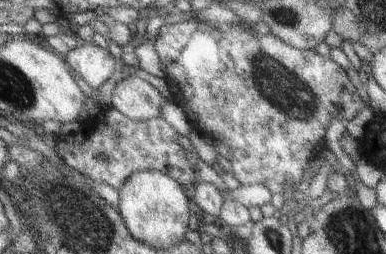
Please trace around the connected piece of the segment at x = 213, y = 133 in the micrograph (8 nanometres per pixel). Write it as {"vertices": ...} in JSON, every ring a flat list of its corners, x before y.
{"vertices":[[190,19,163,25,156,36,154,47,161,62,165,64,165,79,172,93,173,100,183,108,188,119,193,122,193,126,195,126,197,130,201,130,201,132,205,132,207,135,209,134,208,136,210,136,210,139,225,144,225,146,231,150,231,156,229,156,228,160,233,166,233,170,231,170,233,178,238,180,241,185,264,184,269,188,272,195,284,194,285,188,288,185,292,186,291,189,293,191,297,189,297,186,304,186,301,179,307,169,307,165,310,164,313,148,315,148,317,144,324,142,325,132,327,132,331,120,337,118,346,123,352,118,355,118,355,115,361,108,367,107,367,103,363,102,362,98,359,96,357,88,353,85,349,76,347,76,345,69,335,63,330,56,321,56,317,54,314,49,299,49,293,47,279,40,279,38,273,34,257,36,251,28,241,28,241,26,237,26,237,24,213,28,211,25,199,19]]}

